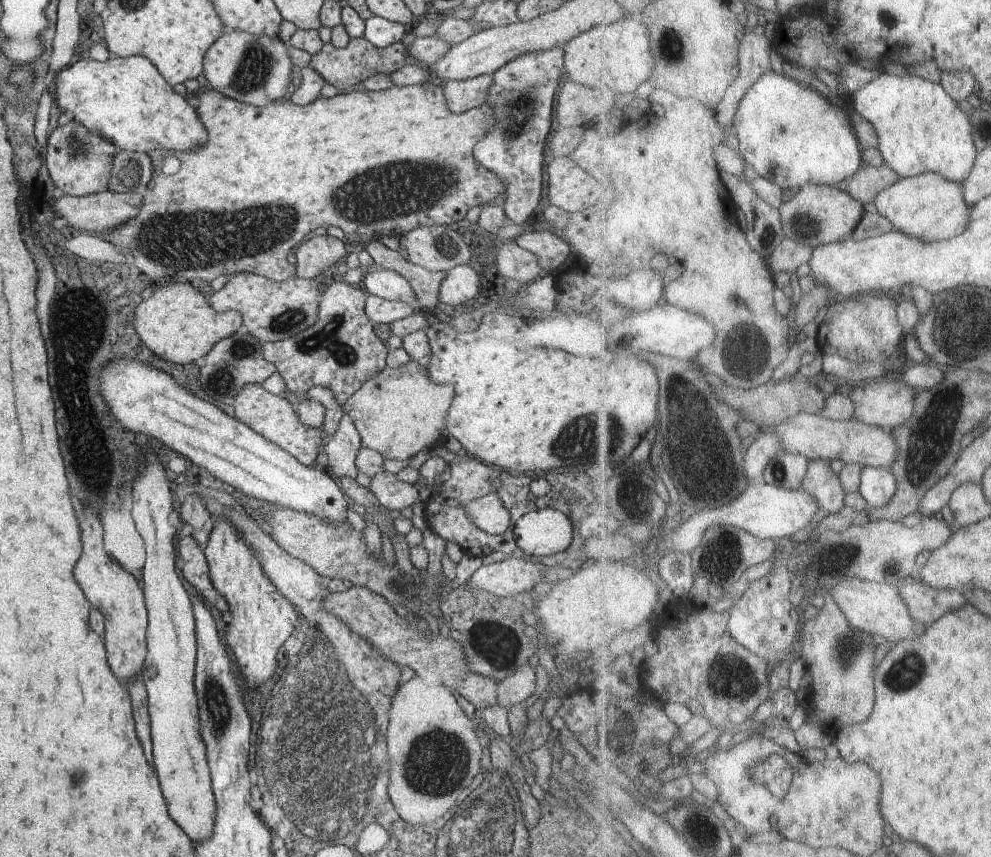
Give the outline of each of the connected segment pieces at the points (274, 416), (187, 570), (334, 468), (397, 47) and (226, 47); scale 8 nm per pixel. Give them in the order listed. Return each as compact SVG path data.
M247 384L233 398L236 419L252 428L256 434L264 436L270 444L276 444L286 452L296 457L300 464L314 465L318 455L318 447L324 440L325 433L322 428L304 426L296 414L295 399L287 394L274 395L262 387L262 384Z
M192 536L178 539L178 556L182 560L182 578L186 579L198 590L198 594L202 594L202 598L206 602L210 602L212 606L220 612L228 615L228 602L224 600L224 596L218 592L210 578L208 563L203 553L203 549Z
M344 413L340 426L324 446L324 453L328 457L328 468L337 479L348 477L356 480L358 470L355 458L361 447L361 436L352 422L352 418Z
M364 37L351 38L346 48L336 48L332 42L323 43L322 50L311 56L309 67L313 68L325 82L335 86L340 93L348 93L359 89L364 80L384 72L394 74L400 68L412 62L409 57L408 44L406 41L396 42L386 48L378 48Z
M225 30L208 48L203 58L203 73L210 86L228 98L241 103L263 107L287 98L292 80L292 62L286 42L272 40L266 34L250 34L244 30Z

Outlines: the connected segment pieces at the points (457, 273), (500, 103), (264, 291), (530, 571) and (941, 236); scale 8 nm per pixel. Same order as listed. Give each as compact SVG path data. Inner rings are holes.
M458 265L446 271L440 285L440 303L450 306L475 304L479 299L480 278L468 265Z
M563 48L529 52L514 58L492 74L486 103L494 108L496 122L484 140L474 148L476 162L506 182L506 192L499 201L508 221L524 224L534 216L542 194L544 143L551 130L552 104L563 71Z
M240 273L229 277L220 291L214 291L209 302L216 312L240 312L244 329L260 342L280 342L316 324L322 296L319 279L304 279L294 275L288 280L276 282L262 275Z
M508 557L503 562L482 565L467 580L472 590L490 592L494 596L508 596L530 590L542 572L542 566L531 560Z
M930 171L920 176L902 179L880 194L878 212L889 219L895 229L916 236L926 242L940 242L956 238L972 224L972 204L966 196L966 184L950 180L940 172Z

